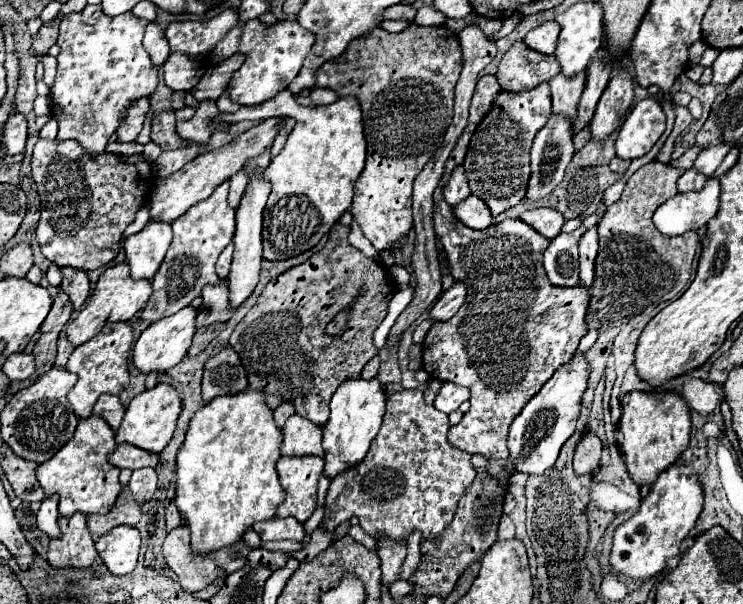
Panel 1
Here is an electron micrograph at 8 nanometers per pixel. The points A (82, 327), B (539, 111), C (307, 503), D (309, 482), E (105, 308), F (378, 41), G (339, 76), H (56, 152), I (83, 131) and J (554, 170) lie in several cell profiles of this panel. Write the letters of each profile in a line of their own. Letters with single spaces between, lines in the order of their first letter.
A E
B
C D
F G
H
I
J

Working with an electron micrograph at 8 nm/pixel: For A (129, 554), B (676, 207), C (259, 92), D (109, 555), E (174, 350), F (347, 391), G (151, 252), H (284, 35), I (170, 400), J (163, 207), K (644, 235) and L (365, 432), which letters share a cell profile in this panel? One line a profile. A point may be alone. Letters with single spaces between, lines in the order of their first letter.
A D
B
C H
E
F L
G
I
J
K

